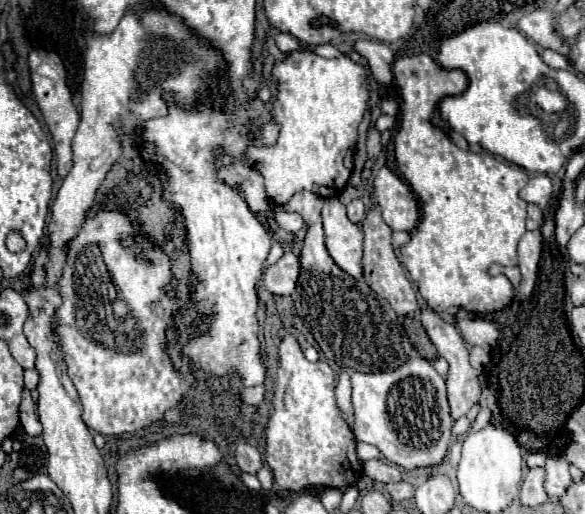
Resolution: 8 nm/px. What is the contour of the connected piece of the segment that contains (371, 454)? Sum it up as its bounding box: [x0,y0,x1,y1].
[356,442,382,462]

